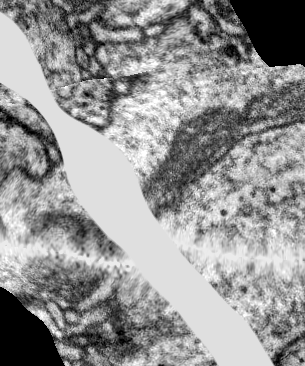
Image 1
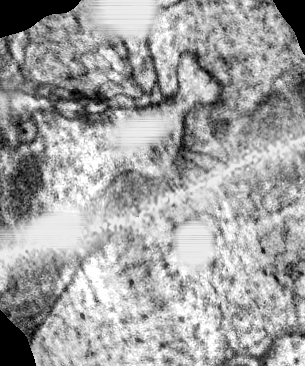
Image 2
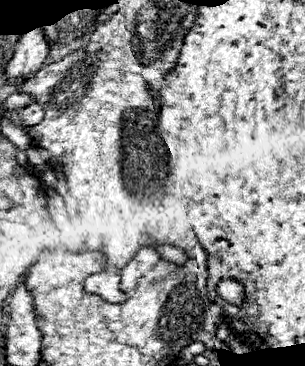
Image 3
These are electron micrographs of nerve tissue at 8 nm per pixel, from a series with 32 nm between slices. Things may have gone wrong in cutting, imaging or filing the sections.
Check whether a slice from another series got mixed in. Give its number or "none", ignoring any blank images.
none

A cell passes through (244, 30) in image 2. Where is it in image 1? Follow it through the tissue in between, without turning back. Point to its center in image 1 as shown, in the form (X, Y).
(5, 264)

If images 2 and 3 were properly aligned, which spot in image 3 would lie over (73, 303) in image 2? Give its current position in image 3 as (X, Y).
(193, 55)

